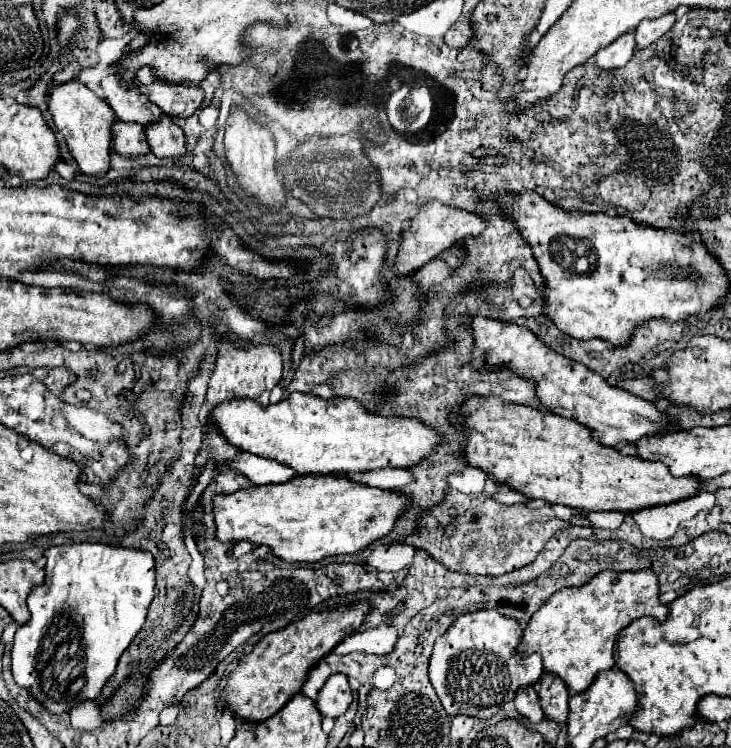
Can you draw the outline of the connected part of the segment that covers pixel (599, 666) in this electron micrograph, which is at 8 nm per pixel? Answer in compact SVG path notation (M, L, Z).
M602 571L582 587L564 587L558 593L554 593L528 621L522 641L516 647L516 653L520 657L540 653L546 673L560 677L570 691L582 693L586 691L586 687L590 687L590 683L600 671L614 667L616 661L612 651L614 651L614 641L618 631L622 631L626 625L630 625L638 617L652 617L664 623L666 615L668 615L668 607L664 607L658 601L658 579L654 577L652 571L634 571L634 573Z

